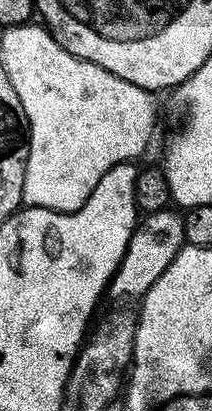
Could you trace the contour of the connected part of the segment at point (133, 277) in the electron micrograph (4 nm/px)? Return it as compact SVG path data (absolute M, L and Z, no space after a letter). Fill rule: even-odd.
M168 208L152 214L143 214L135 231L131 233L131 239L125 248L125 256L121 264L111 277L109 294L115 298L142 299L147 290L153 288L153 284L157 284L161 272L165 272L169 264L173 264L177 252L185 244L184 236L183 214L178 209Z

